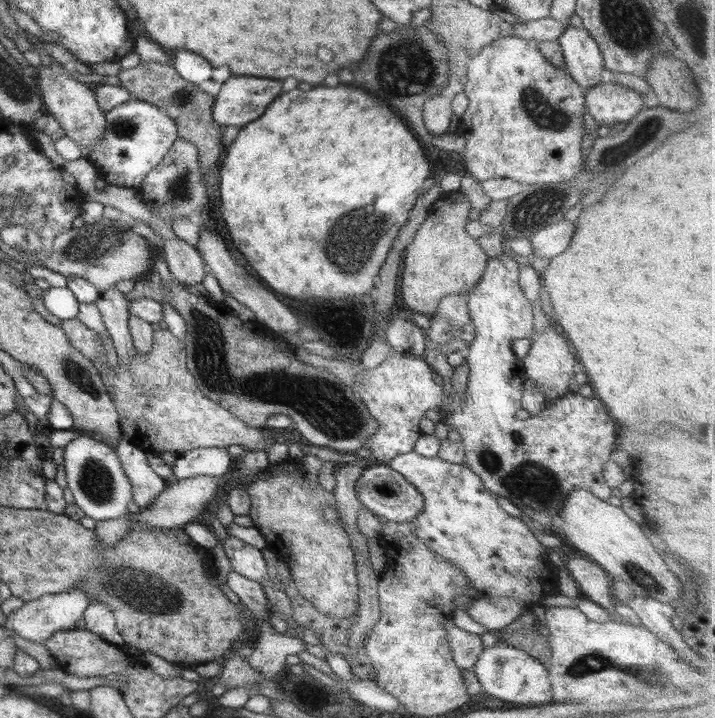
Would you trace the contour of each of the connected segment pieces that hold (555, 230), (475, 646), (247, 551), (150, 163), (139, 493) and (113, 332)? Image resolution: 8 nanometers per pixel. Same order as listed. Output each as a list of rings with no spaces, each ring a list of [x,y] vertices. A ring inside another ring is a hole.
[[[564,219],[537,230],[529,238],[533,248],[531,261],[536,257],[551,259],[564,252],[572,240],[574,231],[575,222]]]
[[[453,619],[447,620],[443,627],[448,637],[448,647],[458,668],[473,670],[480,653],[484,652],[481,636],[459,628],[453,623]]]
[[[231,535],[222,544],[233,572],[259,583],[267,579],[268,568],[260,549]]]
[[[139,99],[115,106],[105,112],[105,126],[101,145],[92,148],[86,158],[108,185],[138,188],[154,167],[162,163],[172,143],[179,136],[175,120],[156,105]]]
[[[122,436],[115,448],[122,468],[130,481],[133,502],[142,508],[150,506],[170,484],[154,473],[146,459],[146,452]]]
[[[117,288],[106,289],[95,303],[112,338],[119,360],[133,360],[135,346],[129,331],[129,306],[131,302]]]

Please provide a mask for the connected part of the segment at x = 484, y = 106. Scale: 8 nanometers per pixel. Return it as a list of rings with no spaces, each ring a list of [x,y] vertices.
[[[508,36],[494,40],[466,63],[467,82],[463,91],[469,105],[461,116],[460,132],[466,138],[462,168],[480,183],[508,178],[522,185],[556,184],[572,180],[582,169],[585,95],[588,90],[571,76],[554,68],[533,40]]]

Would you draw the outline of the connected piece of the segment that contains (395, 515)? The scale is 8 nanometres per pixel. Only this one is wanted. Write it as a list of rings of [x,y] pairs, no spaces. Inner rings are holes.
[[[387,464],[368,466],[355,482],[355,488],[356,497],[358,497],[362,507],[374,513],[382,522],[406,523],[414,521],[424,510],[422,493]]]

